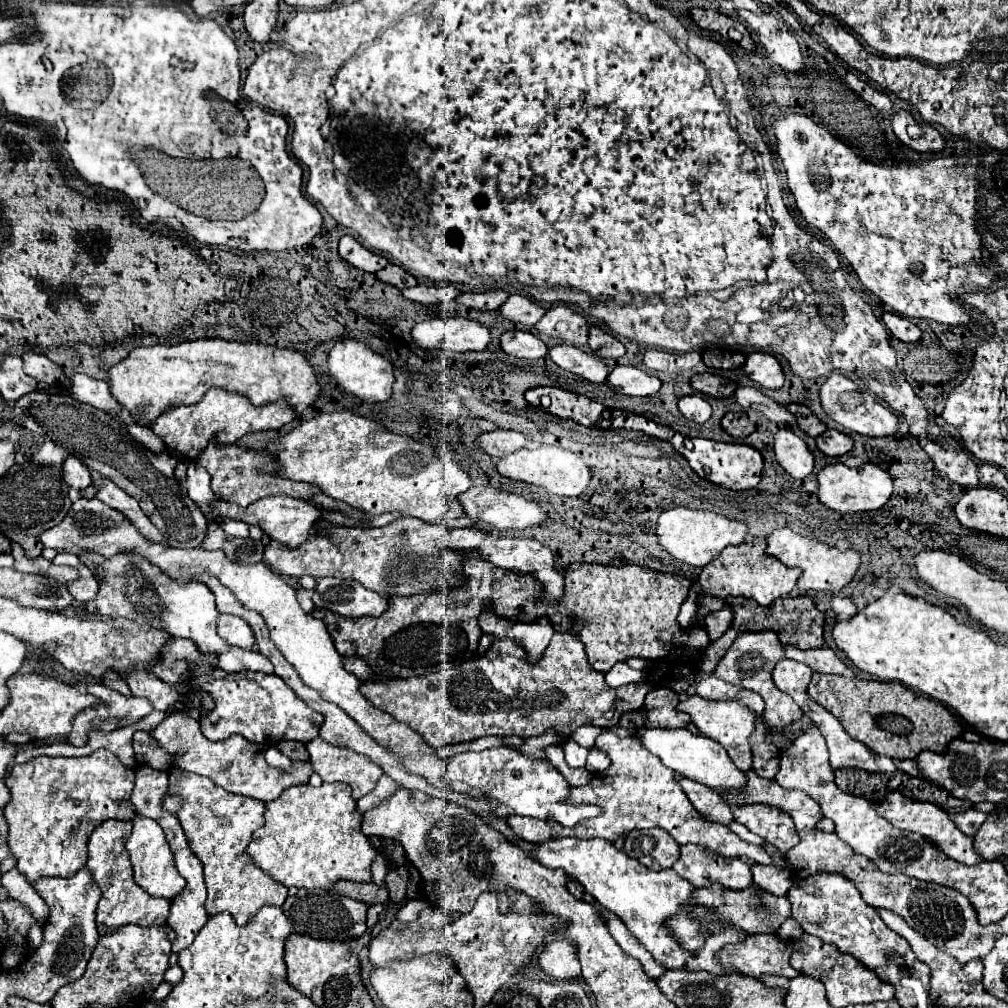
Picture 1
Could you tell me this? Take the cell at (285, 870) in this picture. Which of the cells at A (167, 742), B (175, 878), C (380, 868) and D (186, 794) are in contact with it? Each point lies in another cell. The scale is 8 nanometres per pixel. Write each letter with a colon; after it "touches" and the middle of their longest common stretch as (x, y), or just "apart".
A: touches (285, 789)
B: apart
C: touches (370, 866)
D: touches (253, 860)

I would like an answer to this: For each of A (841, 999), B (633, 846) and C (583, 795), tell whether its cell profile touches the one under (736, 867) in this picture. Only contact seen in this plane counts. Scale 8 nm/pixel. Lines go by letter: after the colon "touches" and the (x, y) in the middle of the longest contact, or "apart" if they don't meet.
A: apart
B: touches (678, 856)
C: touches (710, 851)

